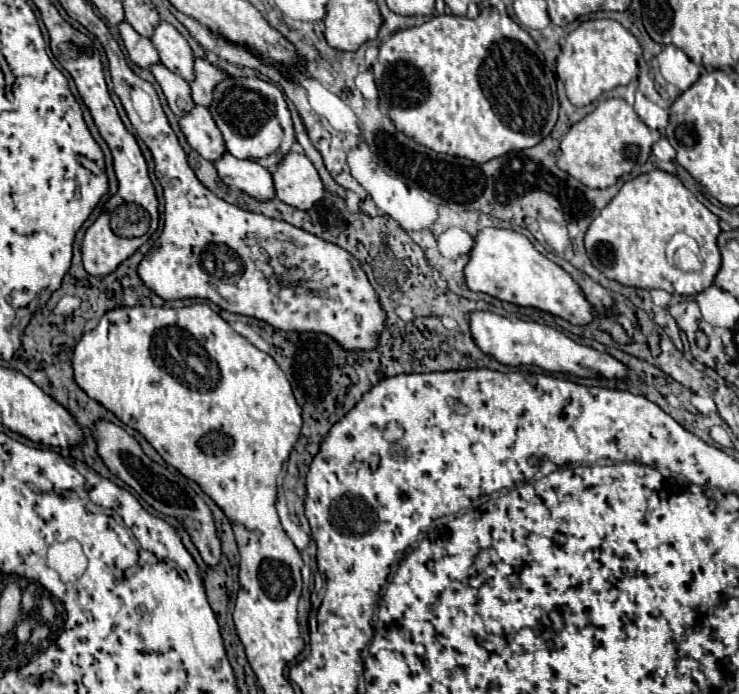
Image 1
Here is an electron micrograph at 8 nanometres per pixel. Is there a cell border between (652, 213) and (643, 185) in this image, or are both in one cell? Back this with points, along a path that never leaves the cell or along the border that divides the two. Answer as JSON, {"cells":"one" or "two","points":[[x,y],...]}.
{"cells":"one","points":[[646,200]]}

